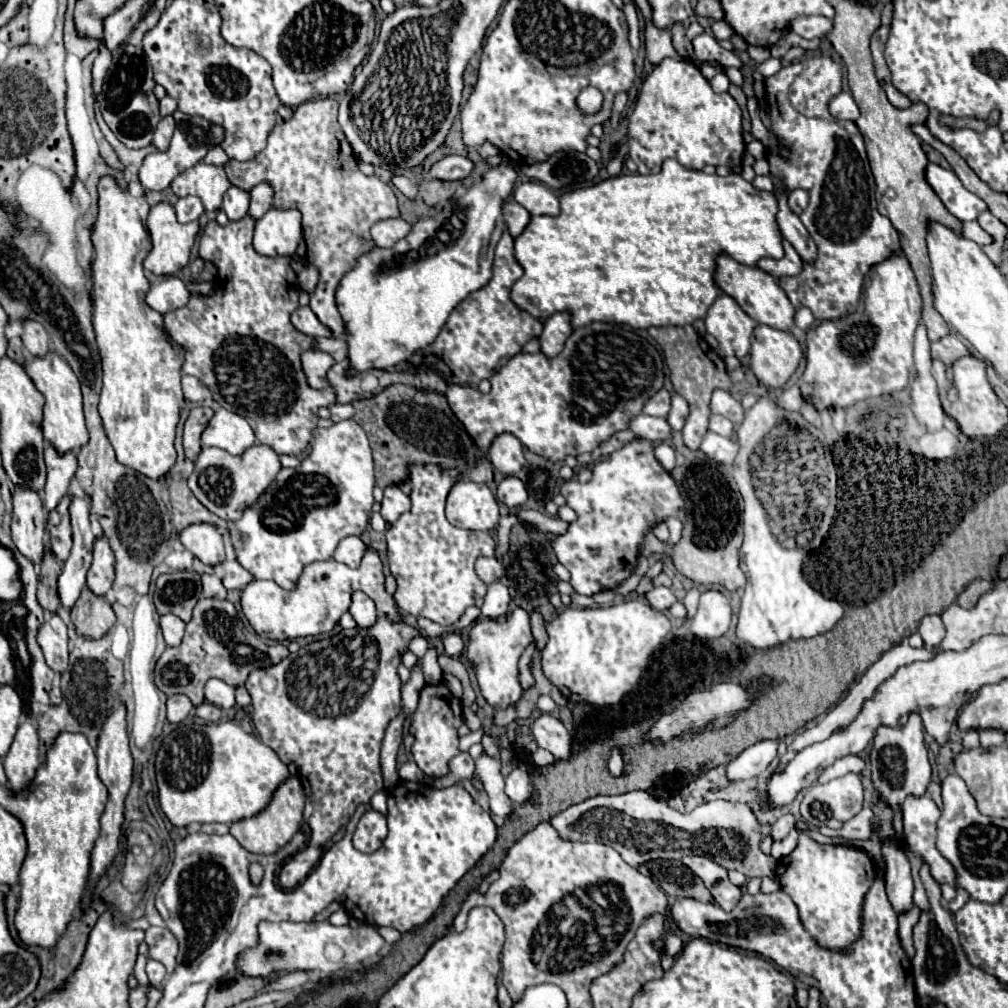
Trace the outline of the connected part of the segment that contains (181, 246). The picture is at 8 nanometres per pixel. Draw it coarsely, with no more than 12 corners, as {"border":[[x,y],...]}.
{"border":[[168,202],[150,208],[152,250],[144,268],[180,272],[190,260],[198,222],[180,224]]}

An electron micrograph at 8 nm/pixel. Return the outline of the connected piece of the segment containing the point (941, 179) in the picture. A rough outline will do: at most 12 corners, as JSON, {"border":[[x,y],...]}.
{"border":[[926,166],[926,180],[958,220],[976,220],[986,202],[952,170]]}

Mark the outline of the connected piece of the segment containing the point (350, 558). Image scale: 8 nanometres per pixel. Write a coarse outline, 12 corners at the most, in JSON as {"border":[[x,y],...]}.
{"border":[[358,536],[340,540],[332,558],[356,568],[366,544]]}

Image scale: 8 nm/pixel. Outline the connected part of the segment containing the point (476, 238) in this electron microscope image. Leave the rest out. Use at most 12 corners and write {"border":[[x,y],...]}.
{"border":[[504,158],[448,220],[420,220],[392,266],[356,258],[336,306],[348,374],[436,340],[492,278]]}

